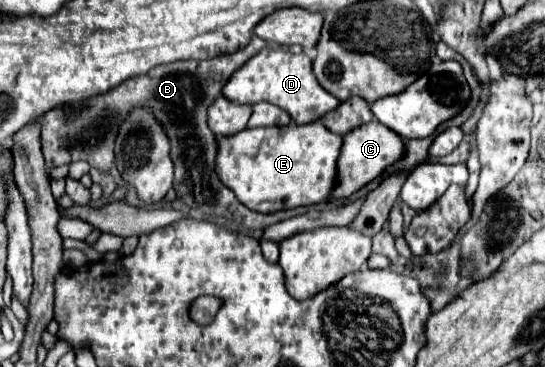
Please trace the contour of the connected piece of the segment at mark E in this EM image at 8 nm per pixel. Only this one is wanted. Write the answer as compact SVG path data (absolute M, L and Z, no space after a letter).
M321 121L287 127L245 129L225 137L217 149L217 175L245 207L275 213L301 205L327 201L335 177L343 137L333 135Z

